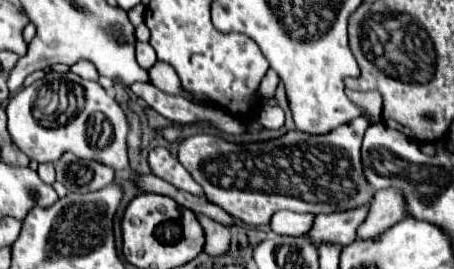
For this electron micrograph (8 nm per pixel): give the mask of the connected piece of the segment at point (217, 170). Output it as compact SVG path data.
M358 117L322 137L290 131L278 141L248 143L244 149L242 145L226 143L218 135L200 133L180 141L178 161L202 185L210 203L246 225L268 225L280 209L318 215L370 203L374 191L366 185L360 163L360 145L366 129L368 121Z

